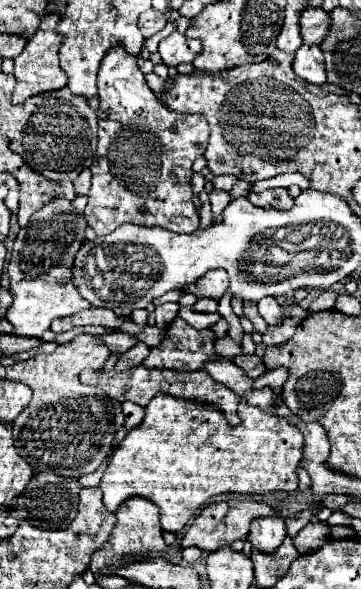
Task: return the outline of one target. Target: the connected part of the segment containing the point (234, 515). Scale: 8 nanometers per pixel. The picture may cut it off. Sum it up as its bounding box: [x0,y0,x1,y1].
[181,499,275,551]

